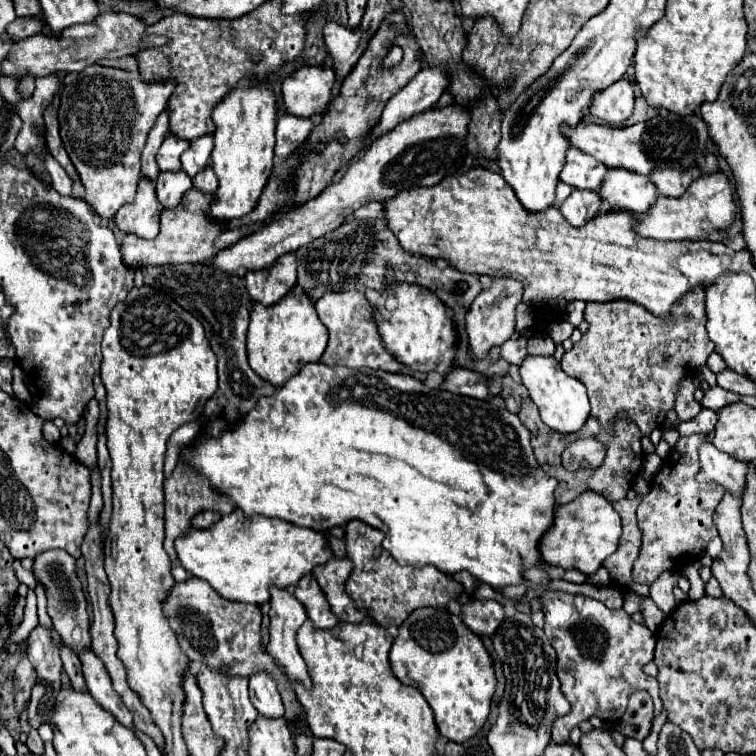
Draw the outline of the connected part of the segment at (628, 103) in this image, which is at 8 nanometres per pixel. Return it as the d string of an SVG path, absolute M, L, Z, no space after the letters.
M619 79L591 99L591 115L607 125L621 125L633 113L633 87L627 79Z

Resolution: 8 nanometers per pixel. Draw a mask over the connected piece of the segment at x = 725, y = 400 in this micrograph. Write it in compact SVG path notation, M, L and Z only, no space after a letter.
M711 387L709 391L705 391L705 395L703 395L703 399L699 401L699 405L701 405L703 409L719 411L721 407L725 407L725 405L729 405L729 403L735 403L735 401L739 401L739 395L735 395L735 393L731 393L731 391L725 391L725 389L721 389L721 387Z

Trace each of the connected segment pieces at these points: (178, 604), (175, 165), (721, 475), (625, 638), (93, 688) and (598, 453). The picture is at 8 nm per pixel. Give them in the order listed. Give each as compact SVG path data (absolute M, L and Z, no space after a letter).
M189 577L185 583L177 583L171 595L167 597L163 611L171 623L171 629L177 633L177 641L181 649L189 655L191 661L207 663L213 669L229 667L233 675L251 676L258 671L266 671L277 679L277 689L285 705L285 719L289 725L297 723L301 715L301 703L297 701L291 685L279 669L275 669L275 661L261 645L261 609L251 603L235 603L219 597L211 585L205 581Z
M167 135L163 145L157 151L157 165L161 171L179 171L181 169L181 153L189 147L189 141L183 141L175 135Z
M703 441L703 445L699 445L699 459L701 459L701 471L697 475L699 481L719 483L735 497L743 495L745 477L749 469L747 463L737 461L731 455L715 449L709 441Z
M527 569L527 573L523 573L525 581L523 585L515 585L511 589L495 589L499 591L503 597L507 597L509 601L517 601L523 599L527 595L527 591L533 591L535 597L541 599L541 609L545 613L545 635L551 641L551 647L557 651L557 677L561 681L561 691L567 697L571 711L563 717L559 717L553 725L553 743L567 743L569 741L569 731L579 725L581 721L589 719L589 717L599 717L607 723L617 723L621 719L621 715L627 709L627 699L633 691L645 689L651 699L655 701L655 715L661 713L661 699L657 693L657 679L649 677L643 673L643 665L649 663L653 659L653 651L655 651L655 635L641 623L635 623L623 609L619 611L611 611L607 609L601 601L589 599L585 597L583 603L583 611L575 609L575 597L569 593L561 593L561 591L549 591L547 585L551 581L549 573L545 569Z
M85 649L83 653L79 653L79 659L81 659L83 677L85 677L89 693L93 693L97 703L101 707L105 707L109 713L113 713L115 719L119 719L119 723L133 729L131 713L123 705L121 697L115 693L115 689L111 685L111 677L109 677L103 661L93 653L93 649Z
M577 439L561 455L561 465L567 471L577 471L579 467L599 467L605 459L605 447L597 439Z

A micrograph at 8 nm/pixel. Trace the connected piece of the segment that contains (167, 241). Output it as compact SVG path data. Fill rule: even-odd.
M191 189L185 193L181 205L177 209L163 209L161 211L161 231L155 239L145 241L133 235L125 235L121 253L127 267L147 267L147 265L165 265L165 263L197 263L197 261L211 261L221 249L237 243L241 237L251 233L253 227L237 227L227 229L227 225L219 221L211 221L209 205L213 201L213 193L203 193Z

